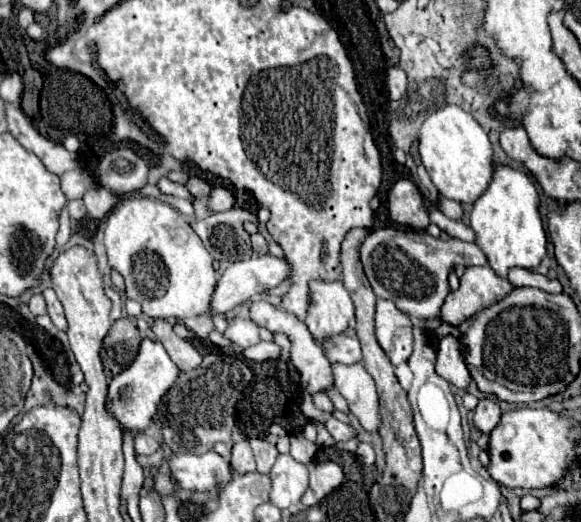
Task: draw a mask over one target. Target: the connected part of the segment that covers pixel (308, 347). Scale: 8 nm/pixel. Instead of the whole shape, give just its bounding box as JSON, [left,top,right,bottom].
[250,301,332,393]

